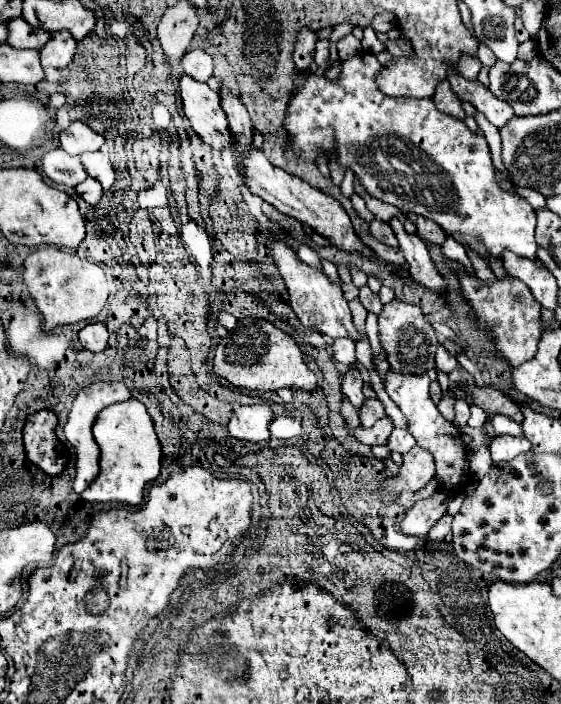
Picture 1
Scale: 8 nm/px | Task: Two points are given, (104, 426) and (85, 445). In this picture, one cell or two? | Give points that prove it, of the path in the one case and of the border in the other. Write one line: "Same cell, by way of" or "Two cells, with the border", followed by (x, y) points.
Two cells, with the border (98, 470), (98, 444), (95, 442), (92, 427), (97, 414), (100, 414), (107, 406), (119, 403)

